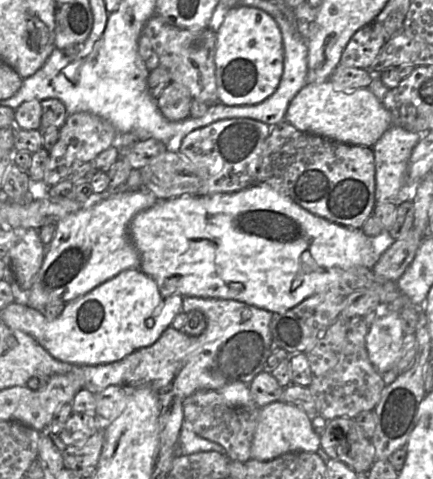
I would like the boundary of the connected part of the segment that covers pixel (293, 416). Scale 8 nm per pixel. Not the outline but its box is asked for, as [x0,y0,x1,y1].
[251,401,320,461]

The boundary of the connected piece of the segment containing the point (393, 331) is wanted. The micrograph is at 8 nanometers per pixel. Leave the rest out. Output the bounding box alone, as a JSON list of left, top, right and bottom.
[366,312,404,374]

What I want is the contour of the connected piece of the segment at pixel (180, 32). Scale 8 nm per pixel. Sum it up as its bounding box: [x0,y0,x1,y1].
[138,14,218,105]

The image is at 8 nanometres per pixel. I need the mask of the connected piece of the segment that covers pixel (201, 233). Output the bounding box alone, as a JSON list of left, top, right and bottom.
[130,184,380,314]

